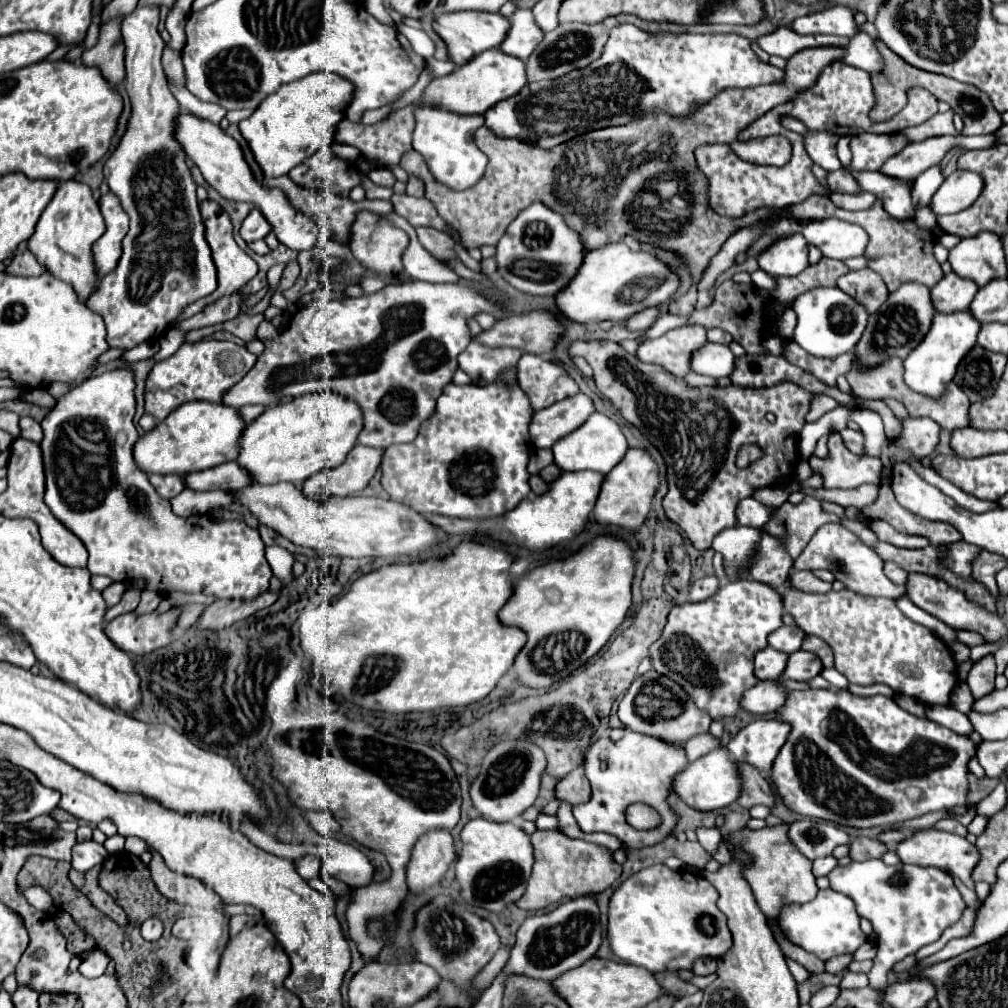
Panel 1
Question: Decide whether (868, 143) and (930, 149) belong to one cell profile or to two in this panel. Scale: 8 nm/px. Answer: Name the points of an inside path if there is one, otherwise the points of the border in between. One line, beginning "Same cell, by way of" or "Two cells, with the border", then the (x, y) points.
Two cells, with the border (878, 171), (889, 158), (905, 149), (912, 142)

